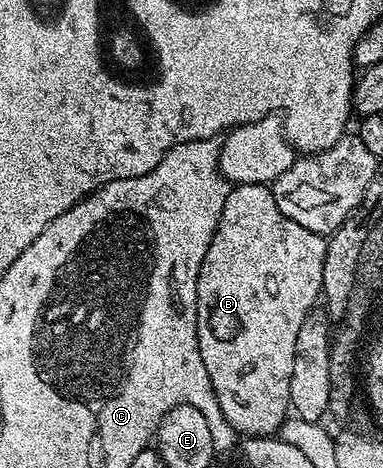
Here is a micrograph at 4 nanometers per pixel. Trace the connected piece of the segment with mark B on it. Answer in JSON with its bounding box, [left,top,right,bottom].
[197,183,326,436]

